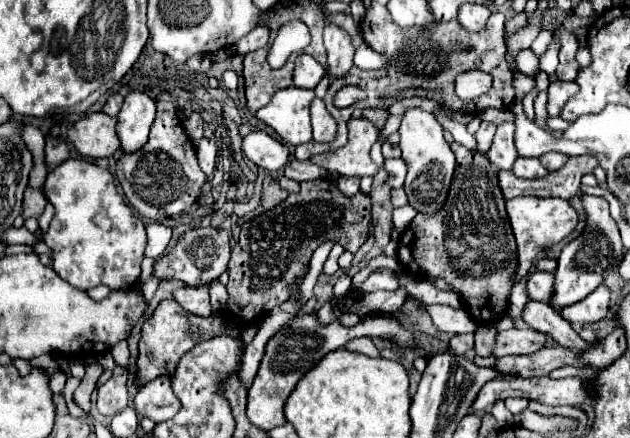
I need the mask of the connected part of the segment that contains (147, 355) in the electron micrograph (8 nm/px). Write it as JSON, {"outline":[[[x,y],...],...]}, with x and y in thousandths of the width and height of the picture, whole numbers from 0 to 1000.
{"outline":[[[260,685],[248,708],[244,717],[229,735],[225,744],[225,772],[219,781],[219,822],[216,822],[216,868],[213,868],[213,881],[216,886],[225,886],[229,877],[235,877],[238,868],[251,863],[251,858],[270,858],[286,817],[302,799],[308,795],[308,785],[321,781],[321,776],[333,776],[340,767],[349,767],[349,763],[365,763],[371,772],[381,772],[381,758],[378,753],[362,753],[352,731],[346,721],[333,721],[333,726],[314,726],[314,721],[305,721],[305,744],[302,744],[302,721],[295,708],[289,708],[283,699],[283,689],[276,685]]]}

